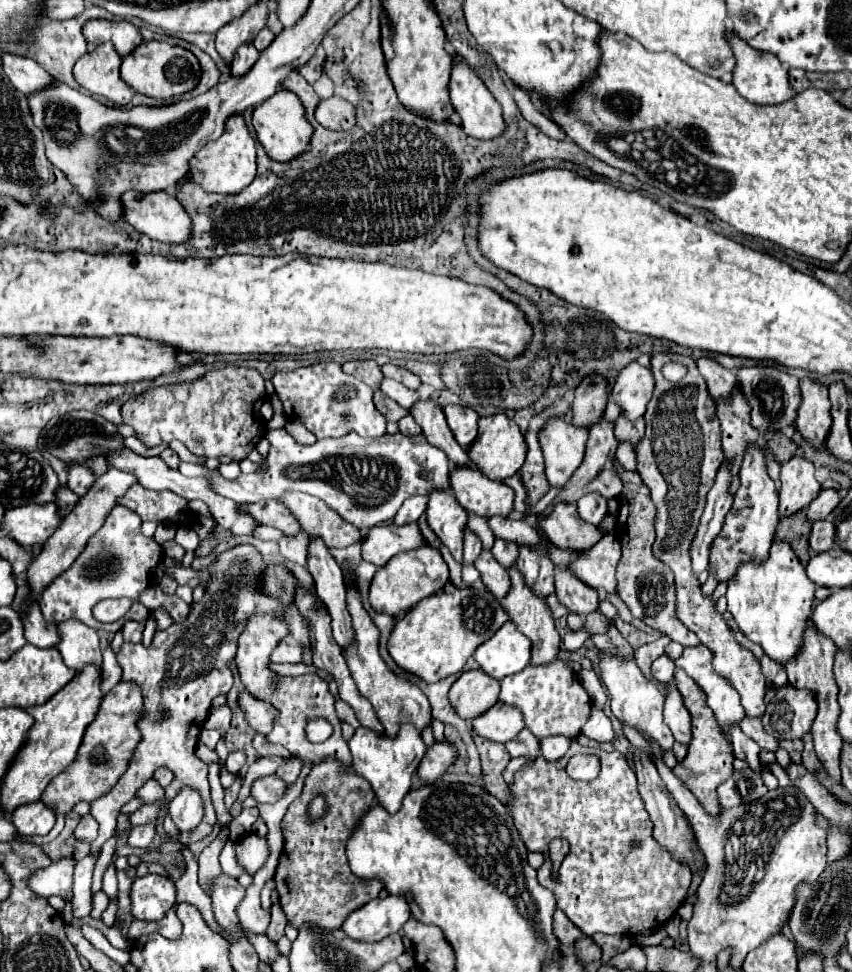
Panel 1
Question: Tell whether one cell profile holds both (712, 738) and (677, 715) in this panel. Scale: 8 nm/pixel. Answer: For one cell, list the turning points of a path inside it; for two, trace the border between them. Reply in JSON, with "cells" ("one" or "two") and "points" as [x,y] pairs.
{"cells":"two","points":[[673,680],[674,685],[682,696],[684,707],[691,715],[692,741],[686,747]]}

